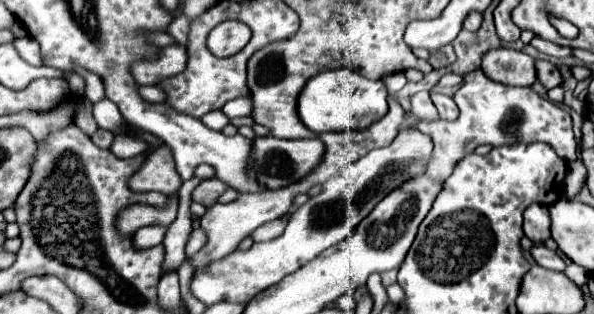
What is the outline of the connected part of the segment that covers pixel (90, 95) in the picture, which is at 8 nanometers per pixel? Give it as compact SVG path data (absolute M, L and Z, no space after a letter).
M75 66L74 71L85 79L86 98L88 98L92 103L100 101L98 99L100 99L101 96L104 96L103 93L105 92L101 78L90 71L82 69L80 66Z

